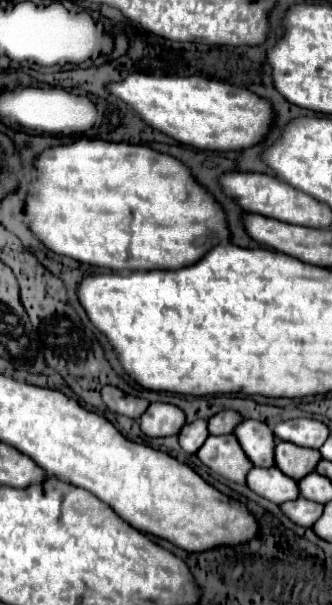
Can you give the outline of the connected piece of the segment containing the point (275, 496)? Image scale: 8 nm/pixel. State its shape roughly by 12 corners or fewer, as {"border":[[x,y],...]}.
{"border":[[254,466],[246,486],[274,504],[300,496],[296,480]]}

